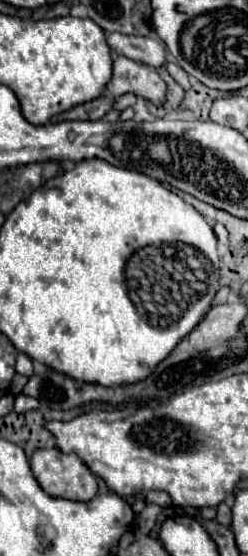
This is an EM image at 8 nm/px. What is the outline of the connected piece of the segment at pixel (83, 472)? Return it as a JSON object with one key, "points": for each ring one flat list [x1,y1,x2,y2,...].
{"points":[[59,449,35,451,31,457,31,471,51,497,89,501,97,493,93,473,75,453,61,453]]}

